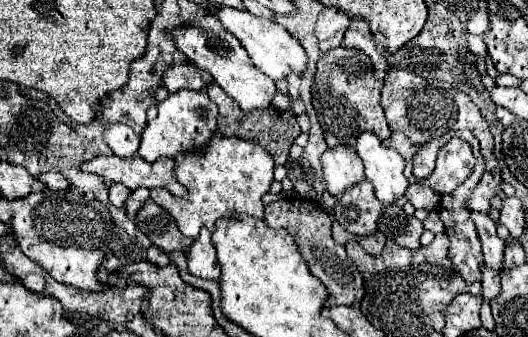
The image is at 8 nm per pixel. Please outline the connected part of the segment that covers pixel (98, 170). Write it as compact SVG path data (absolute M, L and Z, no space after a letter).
M111 155L111 157L93 157L85 161L81 169L87 173L95 173L109 183L123 183L129 189L165 187L175 197L181 197L185 189L175 181L173 165L175 161L165 157L159 157L153 163L145 163L139 155L133 155L127 159Z

